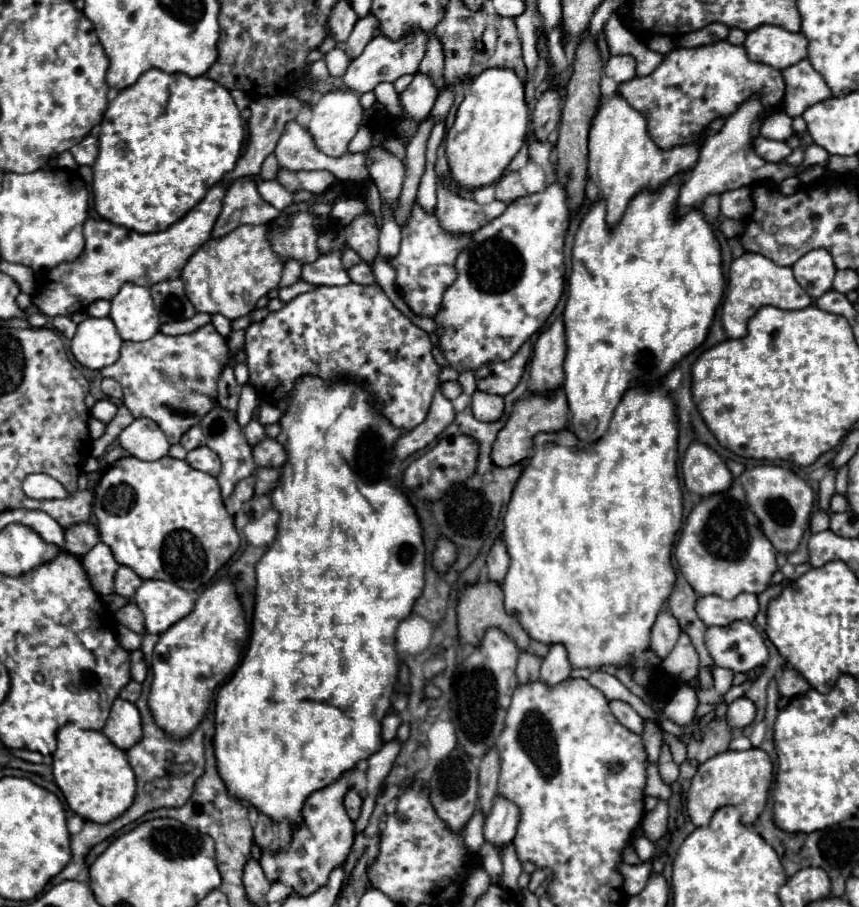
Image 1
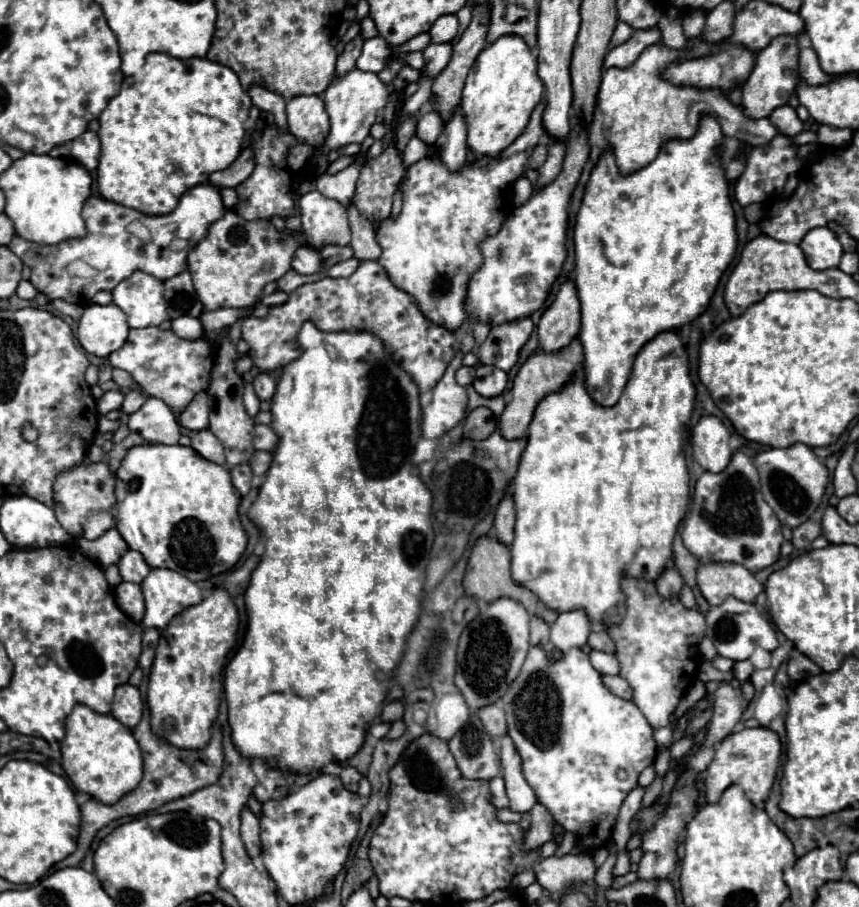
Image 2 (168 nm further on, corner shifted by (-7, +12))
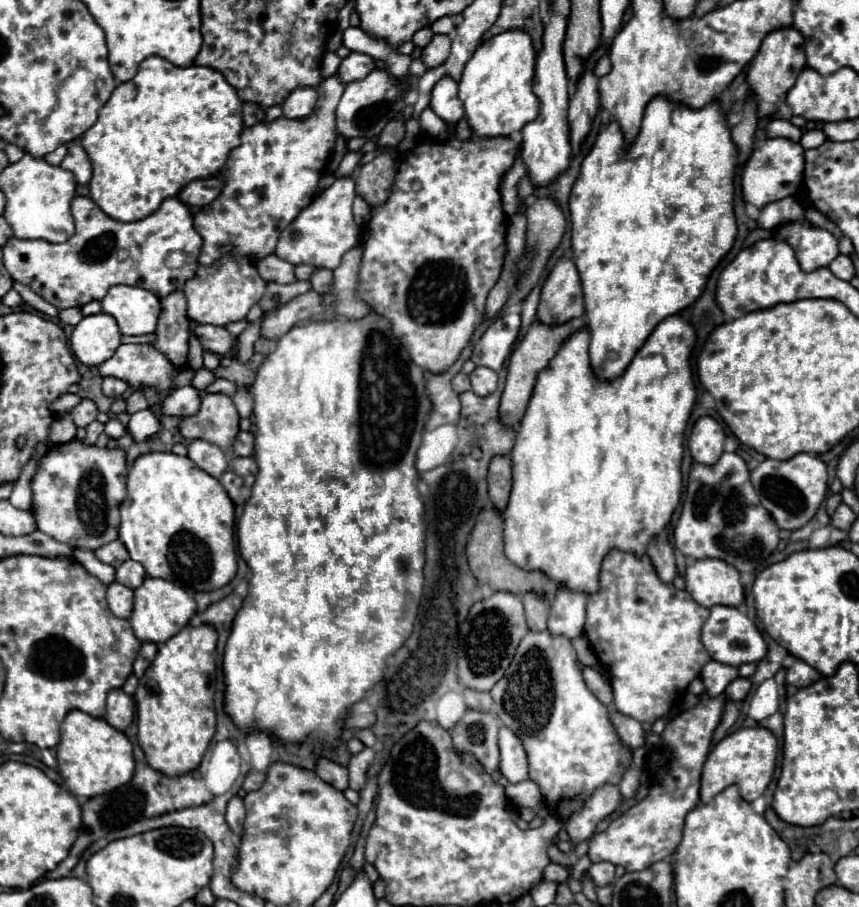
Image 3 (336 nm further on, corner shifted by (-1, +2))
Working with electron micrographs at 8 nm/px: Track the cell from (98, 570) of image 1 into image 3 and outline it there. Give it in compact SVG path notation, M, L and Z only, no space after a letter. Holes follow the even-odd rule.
M114 540L114 542L98 548L94 554L96 554L96 558L98 558L100 562L110 564L110 566L114 566L114 568L118 568L122 562L126 562L126 560L130 558L130 556L128 556L128 550L124 548L124 544L122 544L120 540Z

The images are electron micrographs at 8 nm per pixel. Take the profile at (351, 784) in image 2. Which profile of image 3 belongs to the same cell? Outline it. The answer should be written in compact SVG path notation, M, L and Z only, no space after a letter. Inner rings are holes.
M318 758L314 770L324 782L332 784L334 788L338 788L338 790L348 788L348 770L344 766L340 766L340 764L336 764L336 762L328 760L328 758Z

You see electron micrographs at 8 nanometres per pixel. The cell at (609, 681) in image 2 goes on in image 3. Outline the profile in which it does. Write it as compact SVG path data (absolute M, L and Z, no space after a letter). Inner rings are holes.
M584 668L582 674L584 674L584 682L586 682L588 690L590 690L600 702L610 704L610 702L612 702L612 690L610 690L610 684L606 684L606 682L602 680L600 672L594 670L594 668Z

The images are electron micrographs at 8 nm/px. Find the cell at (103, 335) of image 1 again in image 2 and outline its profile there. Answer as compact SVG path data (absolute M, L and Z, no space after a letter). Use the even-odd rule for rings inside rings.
M88 304L78 322L76 338L88 354L104 358L124 346L128 330L126 314L116 304Z

